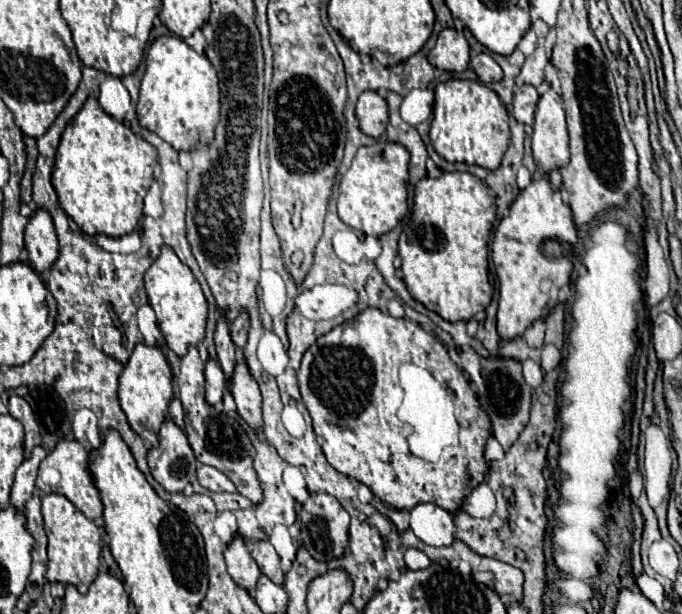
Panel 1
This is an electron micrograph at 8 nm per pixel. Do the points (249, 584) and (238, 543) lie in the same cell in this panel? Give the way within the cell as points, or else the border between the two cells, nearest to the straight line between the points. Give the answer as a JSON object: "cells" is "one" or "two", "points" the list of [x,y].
{"cells":"one","points":[[244,564]]}

